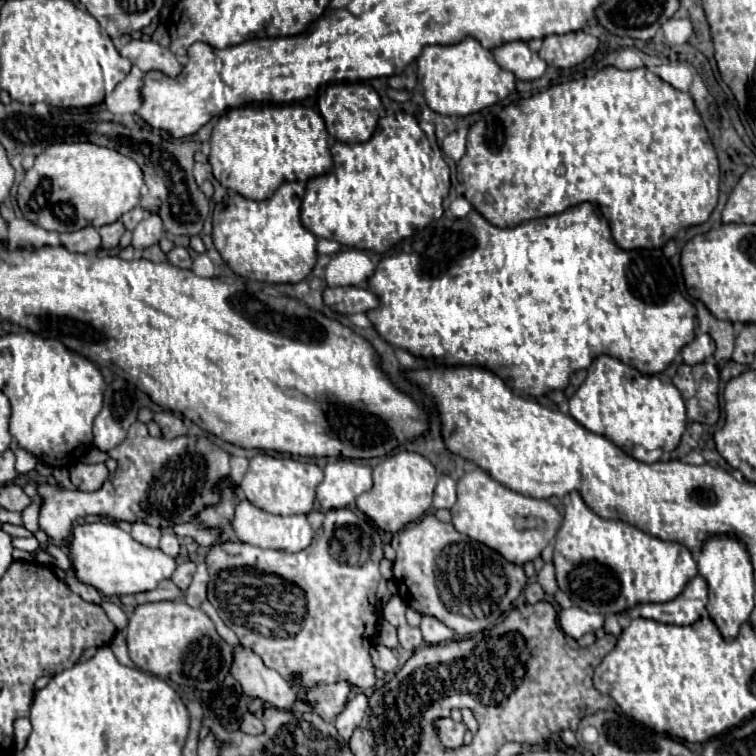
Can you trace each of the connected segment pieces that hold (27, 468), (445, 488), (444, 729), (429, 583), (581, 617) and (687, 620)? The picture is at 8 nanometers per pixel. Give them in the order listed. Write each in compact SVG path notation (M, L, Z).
M14 446L14 456L16 456L16 472L18 474L26 474L26 472L32 472L34 470L34 466L36 466L36 458L30 454L30 452L26 452L24 448L20 448L20 446Z
M440 476L434 490L434 508L452 508L456 502L456 482L450 476Z
M444 718L444 720L436 720L436 726L440 728L440 742L446 748L456 748L462 744L464 730L466 730L466 726L462 722L454 722L452 718Z
M424 516L420 522L406 526L392 538L392 548L396 550L394 562L394 582L402 600L416 612L424 616L434 616L448 628L452 628L458 638L470 638L482 630L492 628L498 618L510 610L512 602L520 596L526 586L526 576L522 566L506 562L492 548L456 532L452 524L436 520L436 516Z
M576 606L568 608L568 610L560 610L558 614L558 622L560 622L560 628L572 636L572 638L580 638L582 634L586 632L596 632L598 628L602 628L604 624L604 616L600 614L588 614Z
M694 576L684 592L664 604L638 604L628 610L630 618L652 618L664 624L694 624L708 604L708 584L702 576Z

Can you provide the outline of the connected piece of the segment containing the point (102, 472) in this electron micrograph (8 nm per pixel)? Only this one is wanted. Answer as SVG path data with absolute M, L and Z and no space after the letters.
M78 462L76 466L70 468L70 480L74 486L78 486L84 492L92 492L104 484L108 478L108 468L106 464L84 464Z

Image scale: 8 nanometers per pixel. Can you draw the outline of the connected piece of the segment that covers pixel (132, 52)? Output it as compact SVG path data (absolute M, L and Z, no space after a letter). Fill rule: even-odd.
M132 40L120 50L120 54L132 64L136 64L142 72L160 70L162 74L174 78L182 70L180 62L170 52L170 48L164 48L152 40Z

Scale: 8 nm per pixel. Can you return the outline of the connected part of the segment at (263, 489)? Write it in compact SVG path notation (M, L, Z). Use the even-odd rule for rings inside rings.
M258 454L250 460L250 468L240 482L246 498L264 512L270 514L308 514L314 504L316 486L322 482L324 472L314 462L300 462L294 458L274 458Z

